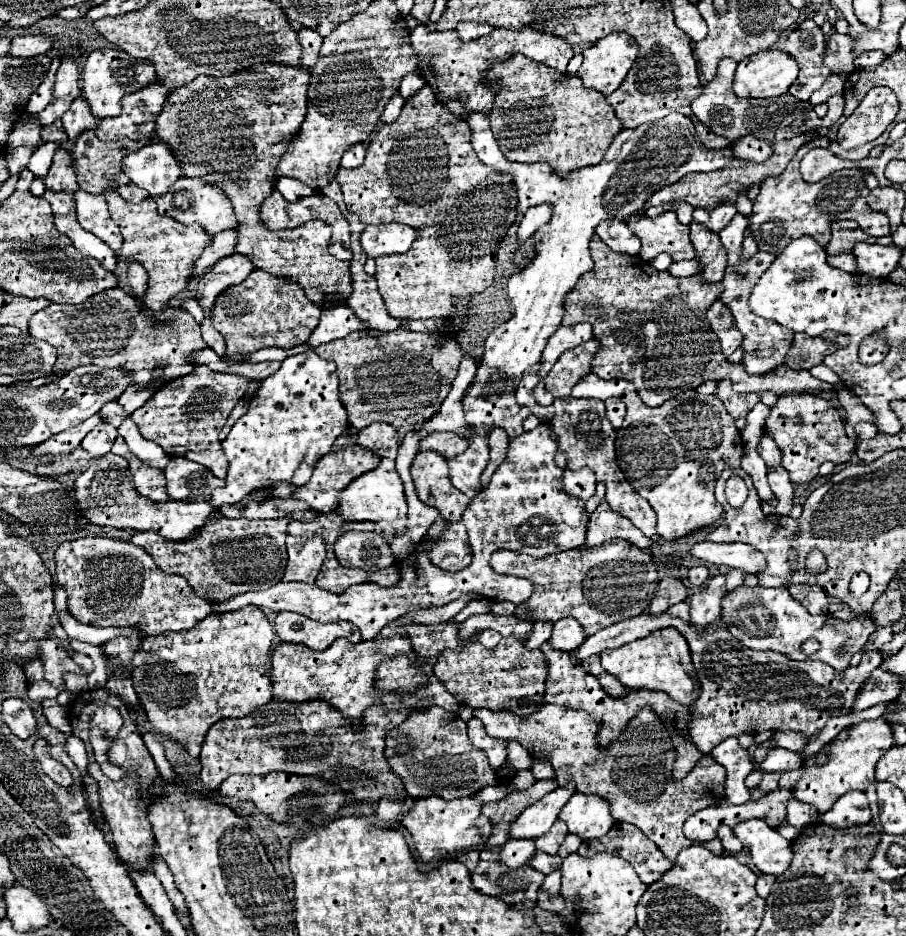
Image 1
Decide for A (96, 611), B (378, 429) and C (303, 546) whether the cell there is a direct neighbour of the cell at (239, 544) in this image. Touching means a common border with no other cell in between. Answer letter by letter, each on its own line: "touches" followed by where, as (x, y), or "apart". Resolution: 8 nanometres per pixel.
A: touches (186, 582)
B: apart
C: touches (287, 557)

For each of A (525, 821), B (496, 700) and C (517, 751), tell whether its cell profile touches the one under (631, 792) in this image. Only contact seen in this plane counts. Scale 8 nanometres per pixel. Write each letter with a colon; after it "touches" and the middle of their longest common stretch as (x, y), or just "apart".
A: touches (569, 782)
B: touches (509, 711)
C: touches (523, 747)

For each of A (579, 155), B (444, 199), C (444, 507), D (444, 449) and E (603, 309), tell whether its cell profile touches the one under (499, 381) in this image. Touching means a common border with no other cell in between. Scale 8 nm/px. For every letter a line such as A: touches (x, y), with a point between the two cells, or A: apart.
A: touches (545, 162)
B: touches (492, 167)
C: touches (452, 483)
D: touches (463, 452)
E: touches (578, 279)

